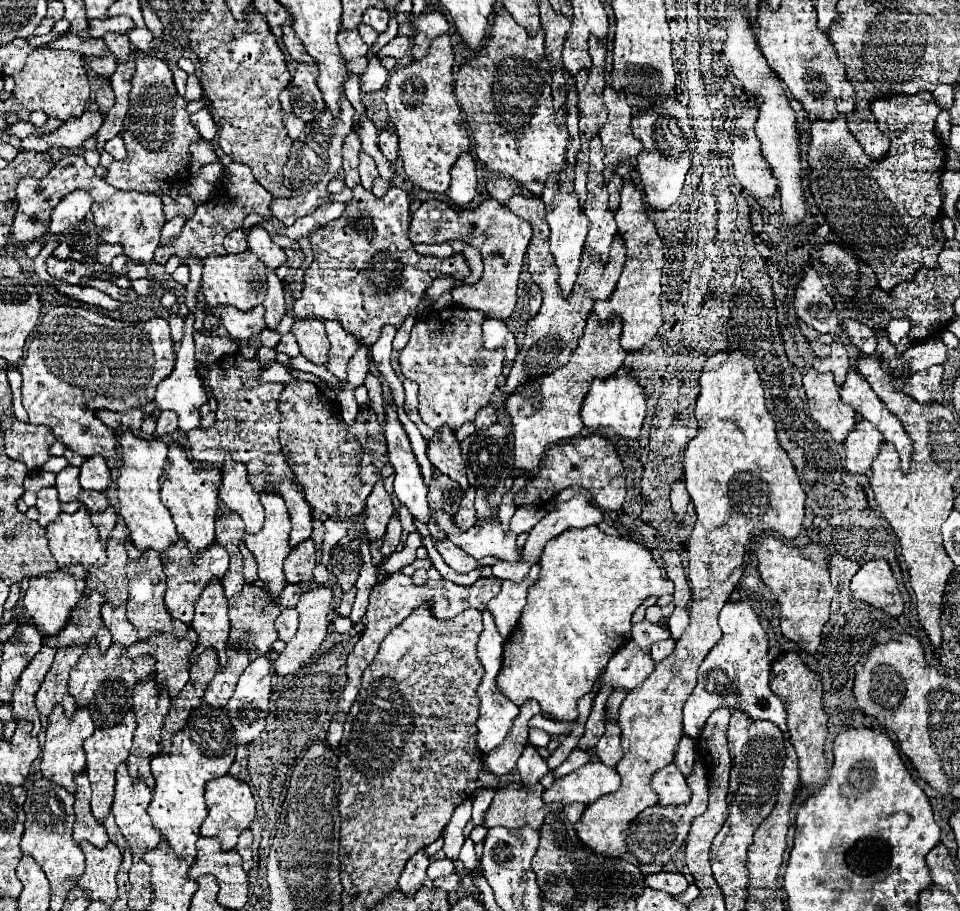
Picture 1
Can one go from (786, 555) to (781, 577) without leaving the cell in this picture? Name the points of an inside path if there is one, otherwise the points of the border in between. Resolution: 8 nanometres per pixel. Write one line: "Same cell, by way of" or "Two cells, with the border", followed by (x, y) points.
Same cell, by way of (789, 567)

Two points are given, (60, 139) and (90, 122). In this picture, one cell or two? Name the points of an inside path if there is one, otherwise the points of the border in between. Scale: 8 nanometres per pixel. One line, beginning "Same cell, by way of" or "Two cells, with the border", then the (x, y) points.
Same cell, by way of (77, 135)

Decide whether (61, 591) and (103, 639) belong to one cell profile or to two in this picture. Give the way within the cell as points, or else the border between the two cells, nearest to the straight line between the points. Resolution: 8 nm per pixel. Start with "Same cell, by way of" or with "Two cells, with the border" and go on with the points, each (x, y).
Two cells, with the border (43, 639), (57, 636), (57, 633), (65, 629), (69, 624), (69, 619), (72, 617), (73, 609), (76, 608), (81, 597), (85, 595)

